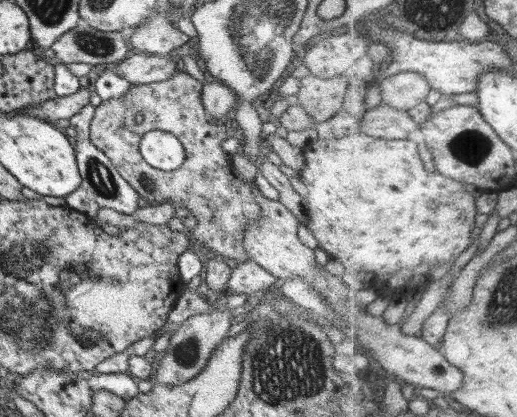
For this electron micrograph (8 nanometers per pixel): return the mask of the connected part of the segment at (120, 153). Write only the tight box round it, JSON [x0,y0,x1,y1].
[88,68,261,264]

